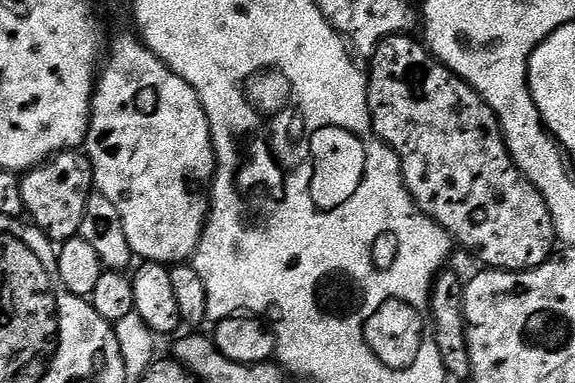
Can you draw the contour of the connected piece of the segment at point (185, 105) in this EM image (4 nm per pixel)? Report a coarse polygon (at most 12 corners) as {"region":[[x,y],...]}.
{"region":[[135,35],[92,93],[92,182],[144,262],[196,255],[198,94]]}

